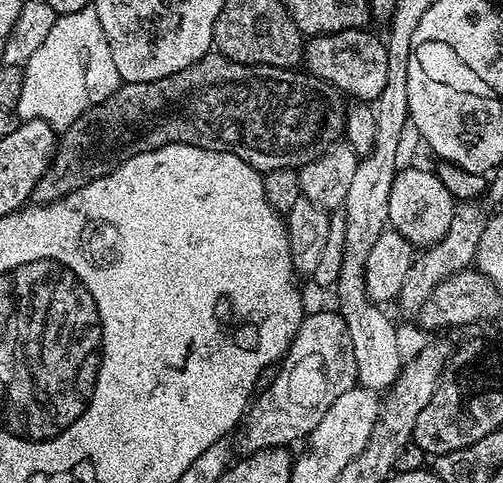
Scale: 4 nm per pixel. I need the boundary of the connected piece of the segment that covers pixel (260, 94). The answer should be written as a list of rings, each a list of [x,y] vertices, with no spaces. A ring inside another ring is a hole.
[[[213,51],[191,63],[191,67],[175,71],[175,75],[143,83],[126,81],[110,97],[103,99],[103,103],[79,115],[79,119],[60,134],[53,161],[39,183],[35,183],[32,200],[38,205],[49,205],[71,195],[71,191],[79,191],[79,187],[87,187],[87,183],[95,179],[106,177],[118,169],[122,161],[168,145],[190,145],[230,153],[262,175],[276,169],[298,170],[302,165],[318,160],[342,136],[345,114],[340,99],[327,82],[308,72],[296,68],[244,65]]]

